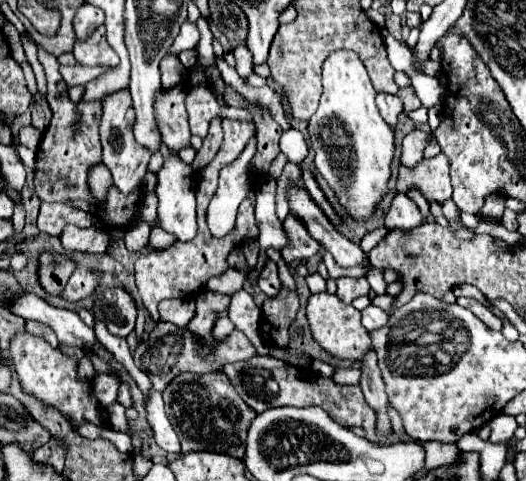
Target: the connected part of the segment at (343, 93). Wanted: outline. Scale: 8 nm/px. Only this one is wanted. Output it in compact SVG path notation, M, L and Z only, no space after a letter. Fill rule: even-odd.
M350 49L332 51L322 65L324 93L318 111L310 117L310 147L316 153L316 169L336 191L340 203L358 219L372 215L374 205L386 193L390 161L394 155L394 133L380 117L374 103L376 91L364 63Z

